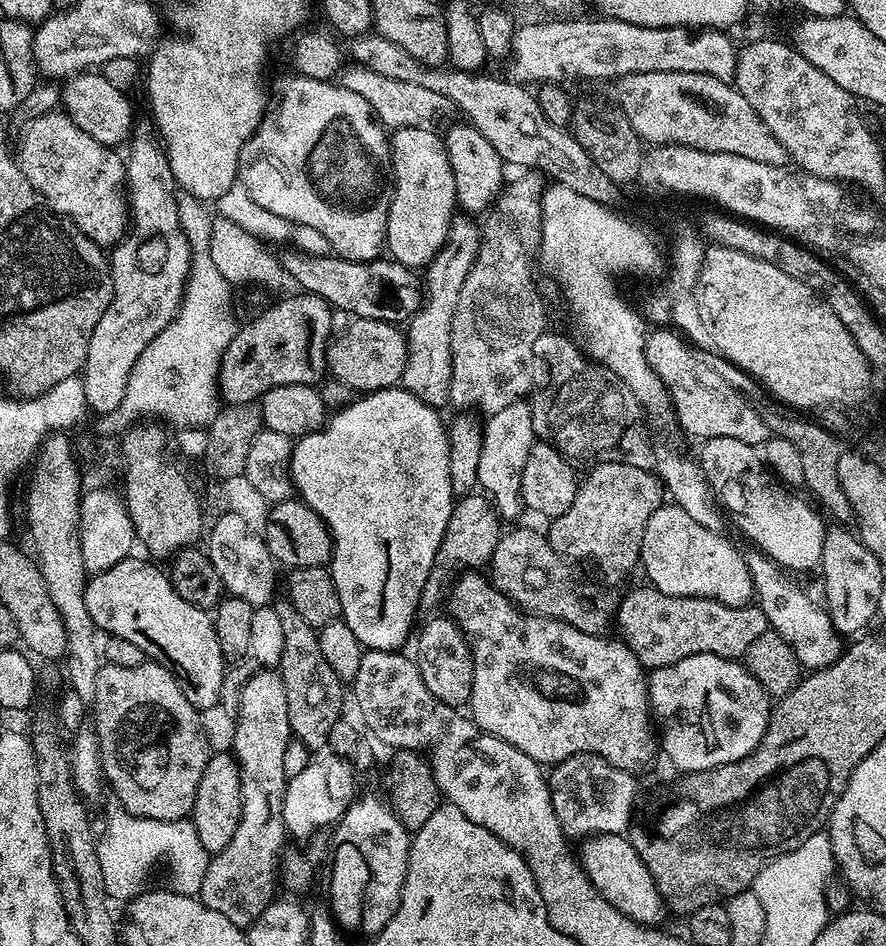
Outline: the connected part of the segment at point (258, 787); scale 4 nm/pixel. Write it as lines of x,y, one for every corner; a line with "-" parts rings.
258,670
248,679
246,686
242,686
240,706
234,713
234,719
236,719
236,729
232,732
230,752
240,768
242,798
240,821
238,830
234,830
234,838
230,838
230,846
226,846
226,850
215,853
209,859
198,899
210,910
218,910
218,914
230,918
230,922
247,929
274,899
272,890
276,884
278,886
278,865
285,851
284,792
288,788
290,768
284,765
284,759
288,756
288,743
293,743
294,737
286,706
286,686
279,671

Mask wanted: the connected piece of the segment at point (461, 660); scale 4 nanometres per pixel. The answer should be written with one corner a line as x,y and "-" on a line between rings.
447,615
444,616
436,616
433,620
425,622
424,629
420,632
420,641
416,644
414,663
432,696
451,708
459,709
460,704
467,705
472,699
472,675
474,674
472,650
459,624

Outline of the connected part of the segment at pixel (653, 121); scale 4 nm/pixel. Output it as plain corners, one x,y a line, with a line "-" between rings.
638,72
612,80
610,87
615,107
620,109
630,126
634,126
641,141
648,143
649,140
649,145
685,144
687,148
707,152
729,152
775,168
783,168
789,163
790,155
784,143
766,127
754,106
750,106
743,94
727,80
698,72

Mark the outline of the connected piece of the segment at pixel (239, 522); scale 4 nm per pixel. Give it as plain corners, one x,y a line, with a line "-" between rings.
223,511
222,516
215,522
210,538
206,543
206,551
214,562
218,576
222,578
225,591
231,595
248,601
255,608
273,601
274,586
276,584
276,561
269,552
269,546
263,535
250,526
246,518
239,517
233,512

